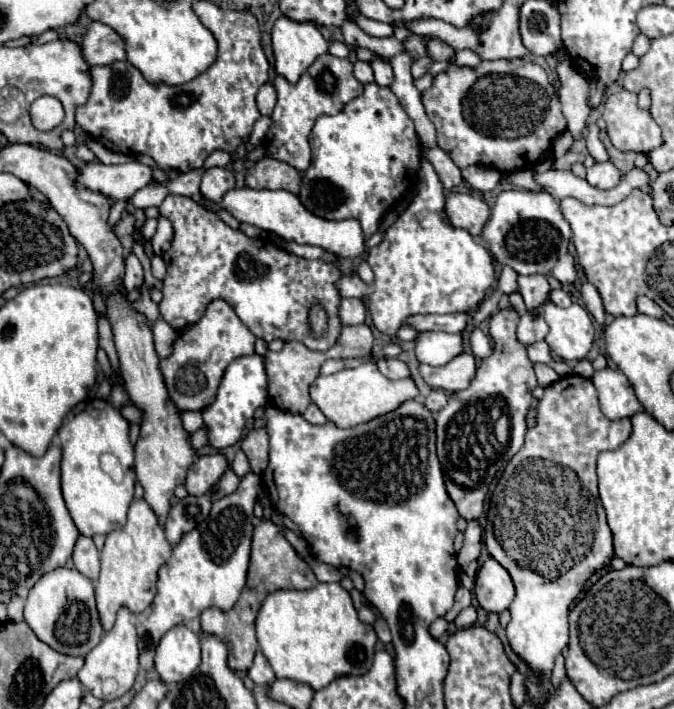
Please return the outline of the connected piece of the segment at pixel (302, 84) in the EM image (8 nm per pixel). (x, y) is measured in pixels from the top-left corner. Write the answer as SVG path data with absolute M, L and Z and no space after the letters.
M324 54L316 58L316 62L300 76L296 84L288 84L282 76L276 76L272 86L276 88L278 102L272 112L272 124L266 132L264 148L266 152L286 164L292 164L298 172L306 172L312 154L310 154L310 132L314 128L316 118L338 114L346 102L362 94L362 84L352 74L352 62L348 58L336 58L332 54Z

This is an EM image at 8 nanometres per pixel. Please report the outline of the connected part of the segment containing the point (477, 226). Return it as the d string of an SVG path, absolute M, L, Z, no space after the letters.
M454 192L446 198L446 214L454 226L464 228L474 238L478 238L482 226L490 216L490 208L480 196Z

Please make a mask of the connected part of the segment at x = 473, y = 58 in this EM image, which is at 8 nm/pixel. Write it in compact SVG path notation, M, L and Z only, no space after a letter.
M462 50L462 52L456 52L456 64L458 66L468 66L468 68L476 68L482 60L472 52L472 50Z

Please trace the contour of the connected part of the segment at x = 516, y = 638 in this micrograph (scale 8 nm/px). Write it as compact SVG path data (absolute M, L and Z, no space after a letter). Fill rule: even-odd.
M566 376L566 378L560 378L558 382L550 384L544 388L544 396L542 400L538 402L538 416L536 416L536 426L528 428L526 432L526 442L524 446L520 448L520 452L508 462L492 498L490 498L490 510L488 510L488 524L486 524L486 530L484 530L484 544L488 548L488 554L500 562L500 566L504 566L508 570L508 574L512 576L514 580L514 586L516 586L516 598L510 606L510 614L512 614L512 620L506 628L506 634L508 634L508 642L510 642L510 648L530 666L530 670L542 678L542 680L548 680L550 674L552 674L552 668L554 668L554 660L556 656L562 652L562 648L566 648L568 644L568 612L570 612L570 604L574 602L574 598L582 592L586 580L596 572L596 570L604 570L612 556L614 556L614 550L612 550L612 534L610 534L610 528L606 524L606 514L604 514L604 508L602 504L598 502L598 486L596 486L596 458L600 452L606 452L606 450L616 450L620 448L632 434L632 424L630 420L608 420L602 412L600 412L600 406L598 406L598 396L596 396L596 388L592 384L592 380L588 378L582 378L582 376ZM554 572L564 572L562 576L558 576L554 580Z

